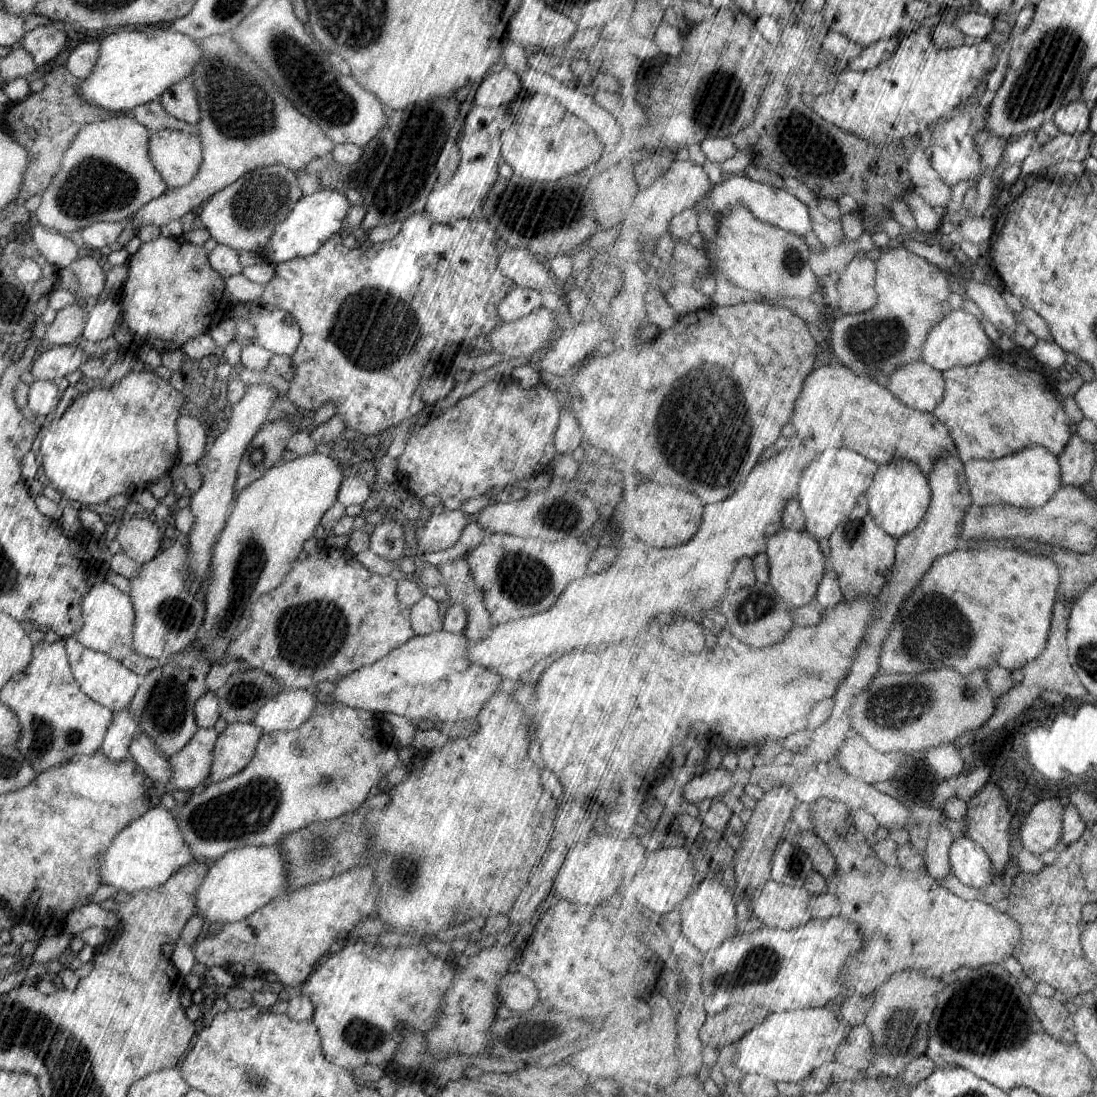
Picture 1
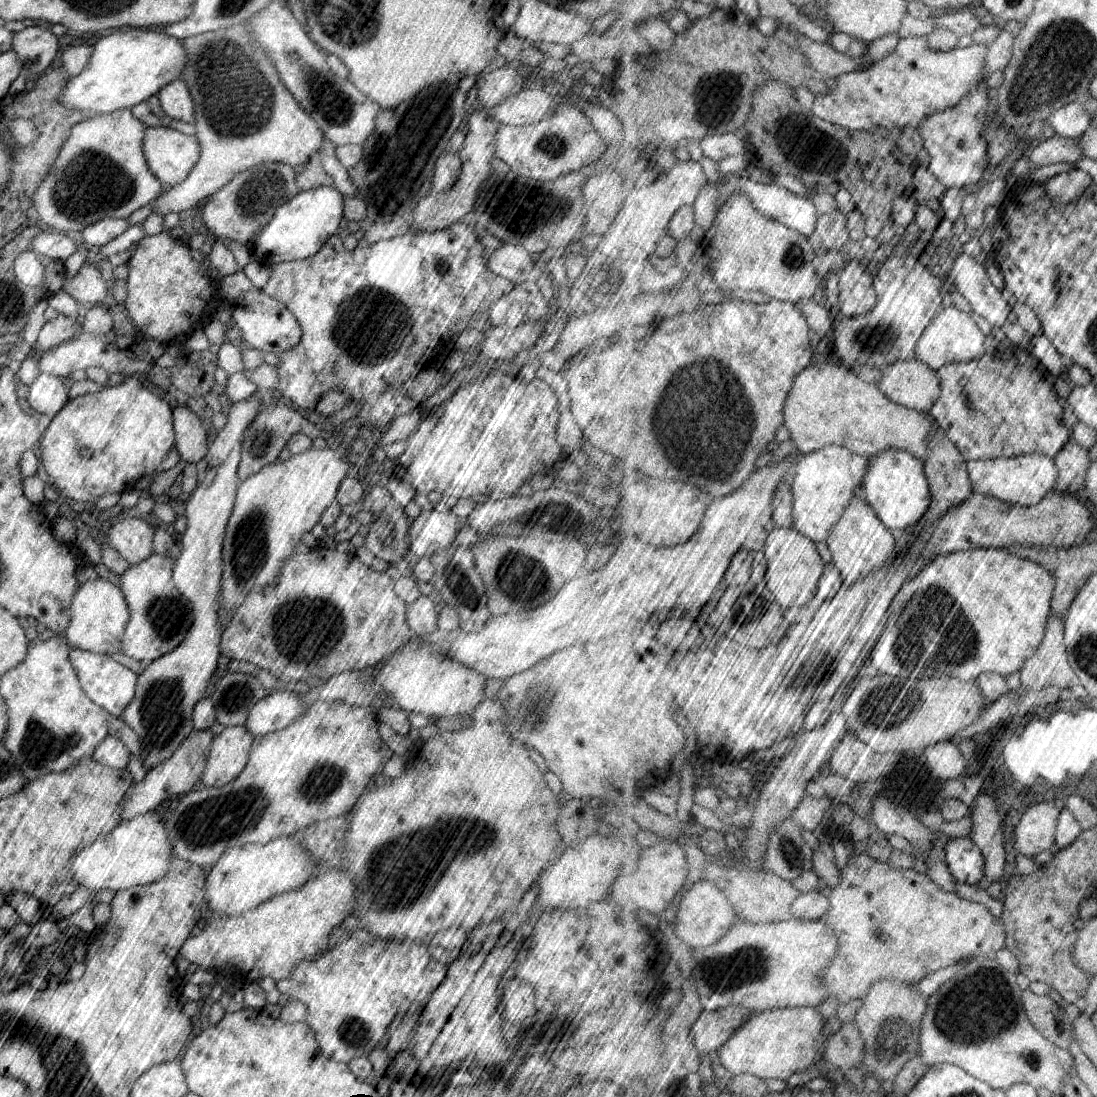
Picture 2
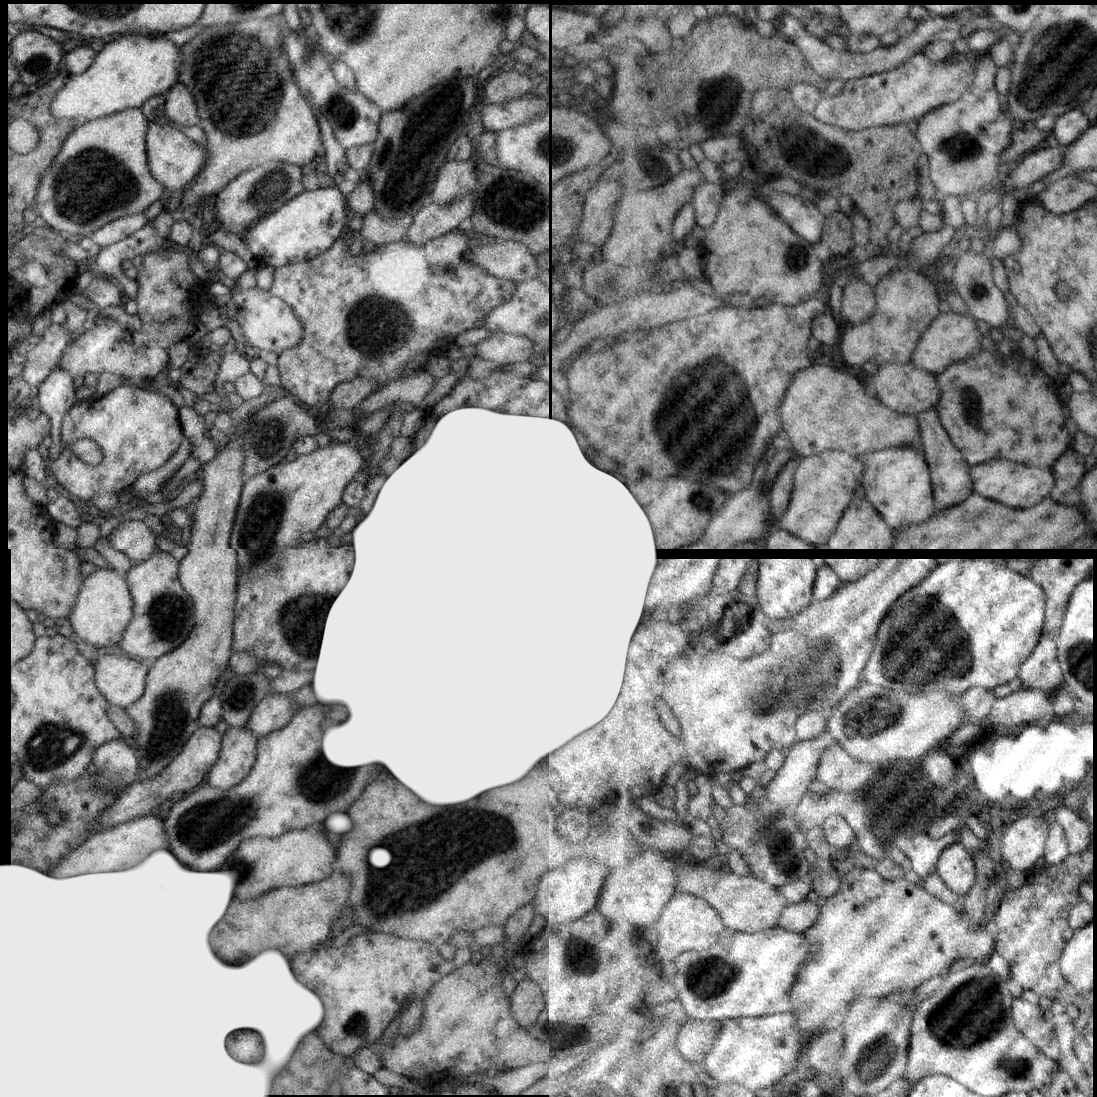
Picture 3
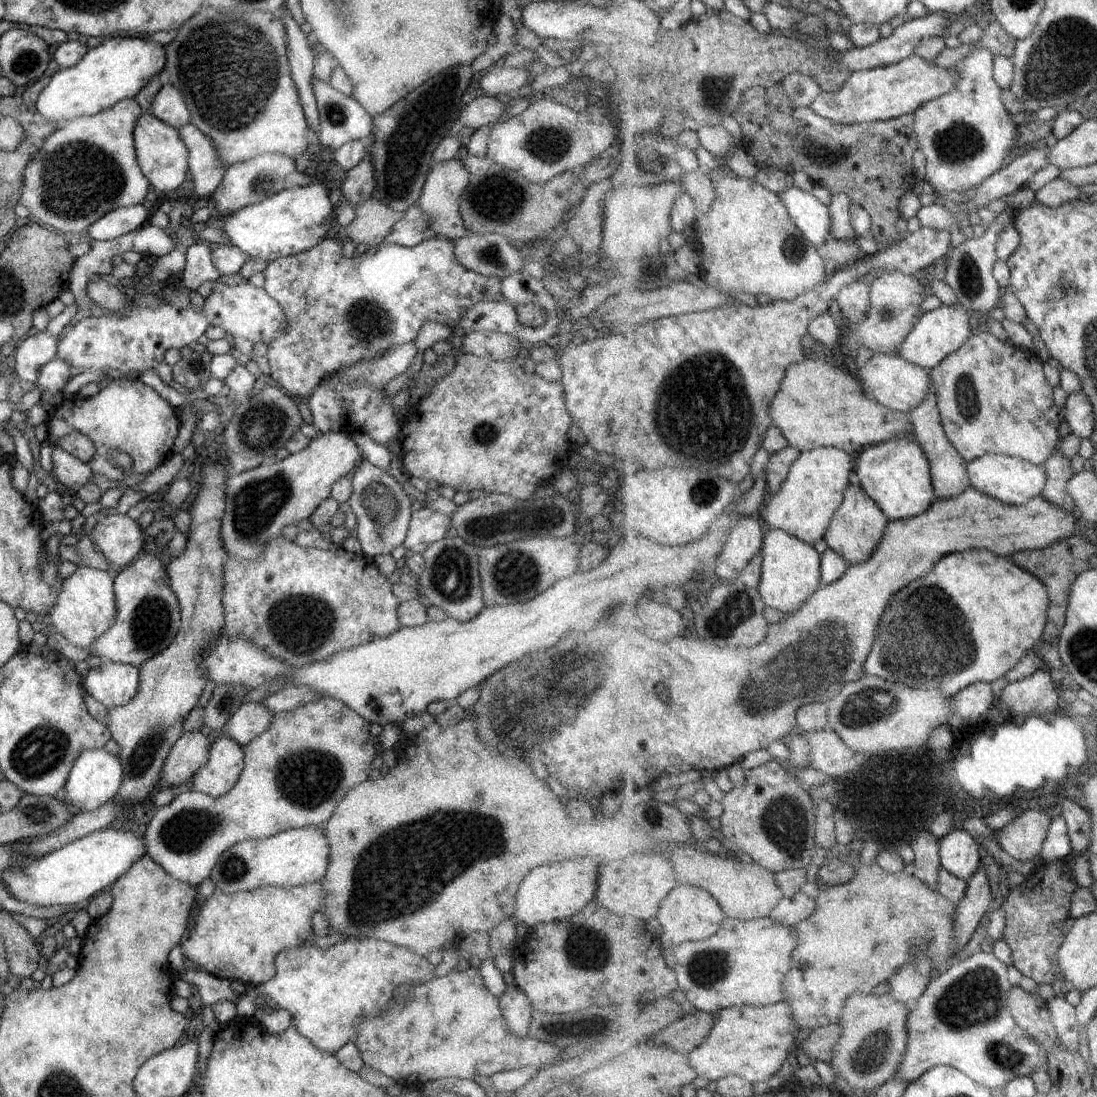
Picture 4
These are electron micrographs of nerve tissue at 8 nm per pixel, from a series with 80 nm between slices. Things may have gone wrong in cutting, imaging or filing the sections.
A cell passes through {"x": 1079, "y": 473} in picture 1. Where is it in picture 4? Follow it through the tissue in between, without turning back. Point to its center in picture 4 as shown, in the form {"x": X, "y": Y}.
{"x": 1060, "y": 469}

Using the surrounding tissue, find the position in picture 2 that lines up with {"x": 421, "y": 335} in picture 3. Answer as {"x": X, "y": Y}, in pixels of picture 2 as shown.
{"x": 414, "y": 332}

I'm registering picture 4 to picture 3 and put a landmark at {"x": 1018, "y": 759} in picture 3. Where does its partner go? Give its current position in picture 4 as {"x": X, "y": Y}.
{"x": 1023, "y": 749}

